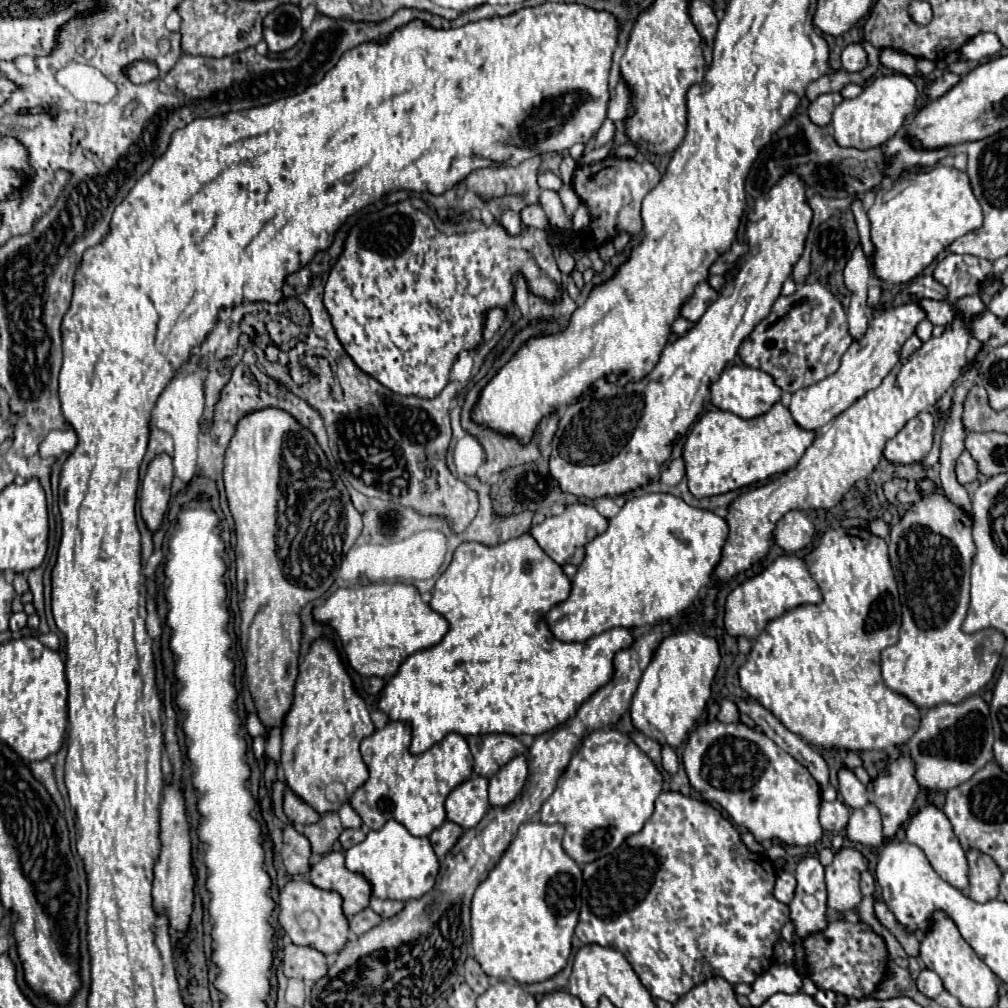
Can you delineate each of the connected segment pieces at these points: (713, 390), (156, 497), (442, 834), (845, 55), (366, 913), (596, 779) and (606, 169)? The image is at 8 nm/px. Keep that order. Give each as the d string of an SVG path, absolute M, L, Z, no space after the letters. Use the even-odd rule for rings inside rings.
M730 366L726 368L720 378L710 386L710 398L712 404L720 410L728 410L740 418L756 418L760 414L766 414L776 402L782 400L782 390L776 386L774 378L762 370L754 370L748 366Z
M168 454L156 456L148 466L140 496L140 514L150 532L162 528L162 520L170 502L172 478L174 478L172 458Z
M448 820L430 834L430 842L432 842L432 848L436 850L438 860L442 860L446 856L446 852L458 842L460 834L462 834L462 828Z
M850 44L844 48L842 52L842 68L846 72L860 72L864 70L868 64L868 56L866 50L860 44Z
M364 908L360 914L354 914L354 916L348 920L348 924L350 924L350 930L352 930L356 936L360 936L360 934L368 932L370 928L374 928L376 924L380 924L380 916L374 914L370 908Z
M602 728L584 738L578 752L558 780L554 794L540 808L542 824L562 824L566 828L562 848L578 864L584 866L616 850L628 836L642 830L644 822L654 812L654 800L662 792L662 776L652 760L624 734L614 728Z
M608 156L600 162L594 164L584 164L574 170L574 180L572 188L582 200L582 204L588 208L588 214L592 222L584 228L584 248L592 250L602 246L604 242L612 242L620 232L628 232L630 236L636 236L642 232L644 224L640 218L640 206L648 190L660 182L662 174L658 168L646 160L646 162L636 162L630 158L620 158L620 156Z

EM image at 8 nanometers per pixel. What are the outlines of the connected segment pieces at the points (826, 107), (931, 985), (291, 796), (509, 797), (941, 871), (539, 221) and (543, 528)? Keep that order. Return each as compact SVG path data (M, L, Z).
M828 92L828 94L822 94L818 96L810 108L808 108L808 116L814 124L818 126L826 126L832 118L832 110L842 102L844 98L838 94L838 92Z
M922 970L916 984L918 984L918 990L928 998L936 998L944 990L940 976L936 972L932 972L932 970Z
M284 792L284 814L292 824L314 824L320 816L294 792Z
M518 754L490 778L490 788L488 788L490 804L492 806L510 804L522 792L526 778L528 778L528 760L526 754Z
M926 806L922 808L908 824L906 828L906 840L910 844L916 844L928 858L930 866L934 868L934 872L948 884L952 884L958 890L966 890L968 888L968 864L966 864L966 854L964 848L960 846L958 838L952 832L952 824L948 822L948 818L944 816L942 810L938 810L936 806Z
M528 204L526 208L522 208L520 212L520 218L526 226L534 226L534 228L544 228L544 230L550 230L548 226L548 218L542 210L540 204Z
M570 504L562 514L550 516L540 524L534 524L528 528L528 534L540 544L540 548L560 566L574 564L578 566L584 560L584 544L590 542L594 536L602 534L608 526L608 520L598 514L594 506L586 504Z

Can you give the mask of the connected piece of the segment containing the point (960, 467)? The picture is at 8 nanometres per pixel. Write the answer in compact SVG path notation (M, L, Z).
M964 450L960 454L960 458L956 460L956 476L958 476L958 482L960 484L966 484L966 482L972 482L976 480L978 476L978 468L976 468L976 462L972 460L972 456Z

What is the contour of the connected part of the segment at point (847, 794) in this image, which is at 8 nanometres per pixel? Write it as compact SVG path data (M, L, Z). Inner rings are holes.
M848 768L840 770L838 780L840 780L840 796L848 808L858 810L860 806L866 806L870 802L868 788Z

